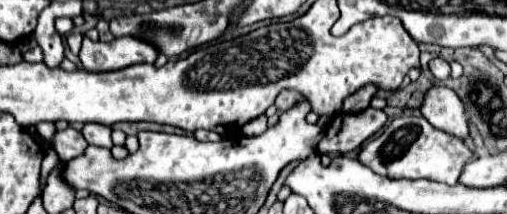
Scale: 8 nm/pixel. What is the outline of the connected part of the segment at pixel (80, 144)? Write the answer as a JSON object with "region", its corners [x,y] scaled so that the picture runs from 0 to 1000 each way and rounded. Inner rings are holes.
{"region":[[[146,598],[118,607],[118,617],[110,617],[107,645],[103,645],[103,692],[110,701],[114,738],[126,748],[126,757],[158,729],[158,720],[170,701],[170,682],[174,682],[174,664],[170,664],[166,636],[162,636],[154,607],[146,607]]]}

